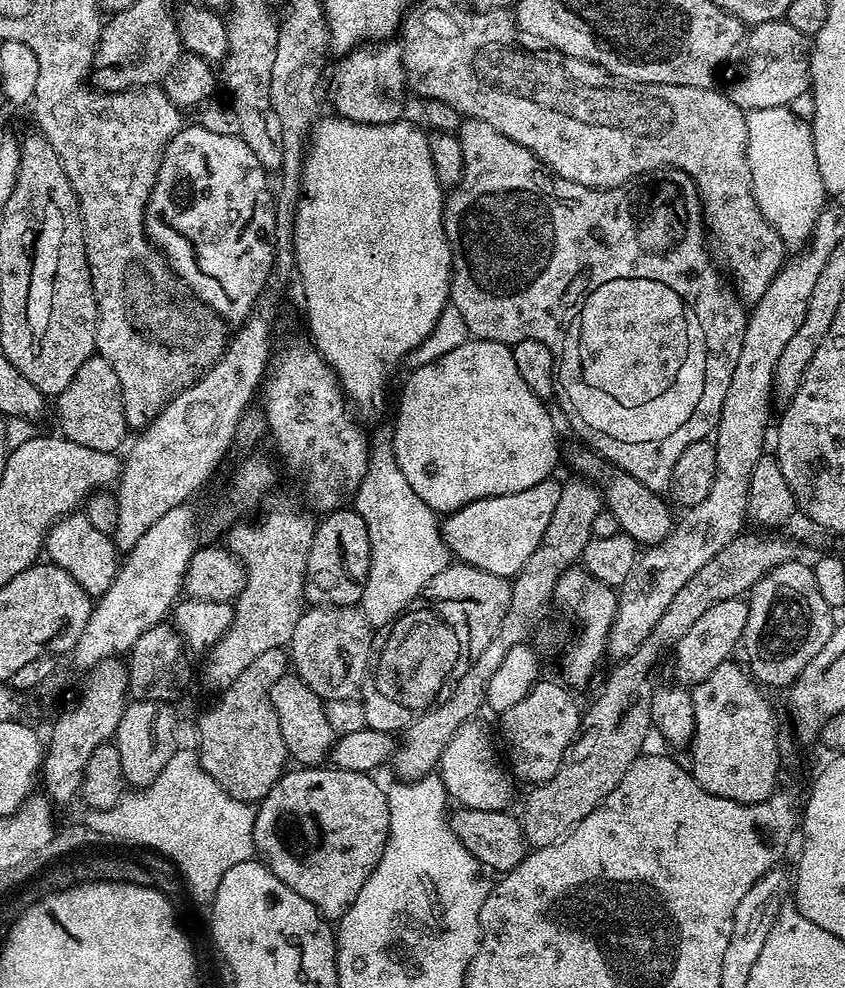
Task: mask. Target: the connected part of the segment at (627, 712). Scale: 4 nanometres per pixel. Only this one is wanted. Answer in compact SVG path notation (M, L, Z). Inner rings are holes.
M780 534L748 535L736 536L727 546L722 546L722 550L718 550L718 554L714 554L714 558L710 558L710 562L706 562L706 566L702 566L702 570L698 570L698 574L694 574L694 578L690 578L690 582L686 582L686 586L682 586L678 594L674 594L670 606L666 606L666 614L658 618L658 626L654 626L646 642L642 642L642 646L638 646L634 654L625 656L615 665L616 669L609 674L608 681L605 682L604 689L600 692L600 697L583 713L582 727L576 739L569 746L568 753L562 758L558 766L558 774L554 774L554 778L550 778L545 784L535 785L529 791L532 793L529 794L528 801L524 804L522 823L524 836L532 848L545 848L561 840L563 836L567 836L572 829L578 826L578 822L582 822L582 818L586 818L586 814L594 811L616 789L618 782L622 782L622 774L626 774L626 770L630 770L632 763L642 754L642 742L646 738L646 730L653 728L650 714L654 691L652 667L659 662L660 655L667 648L668 651L675 649L682 634L686 634L686 630L690 630L690 626L694 626L694 622L698 622L698 618L702 618L702 614L706 614L710 606L751 593L752 587L763 576L770 574L770 570L786 562L798 562L811 566L818 559L818 552L814 549L807 548L806 545L799 544L796 540L783 540Z

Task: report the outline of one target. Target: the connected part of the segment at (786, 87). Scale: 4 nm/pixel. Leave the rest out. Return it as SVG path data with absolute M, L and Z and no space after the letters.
M787 19L755 25L747 33L743 56L744 69L733 82L732 89L727 89L726 92L729 99L742 109L786 108L791 106L794 98L798 98L798 94L806 94L812 87L809 37L794 30L794 26L790 26Z

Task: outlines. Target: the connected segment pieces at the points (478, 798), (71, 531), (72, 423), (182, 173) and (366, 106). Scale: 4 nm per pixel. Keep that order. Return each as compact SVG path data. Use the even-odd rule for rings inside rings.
M480 718L468 720L458 728L458 734L450 738L442 754L438 765L438 775L449 797L459 807L503 812L509 807L508 803L512 800L514 780L498 751L493 729L491 732L482 721L483 719ZM492 736L494 741L492 741ZM496 748L498 753L496 753Z
M86 514L65 516L50 529L46 541L46 556L51 563L66 570L66 574L70 574L70 578L74 578L74 582L78 582L78 586L82 586L82 590L86 590L86 594L93 598L106 594L122 563L115 539L92 526Z
M93 354L86 362L82 362L82 370L74 374L74 382L62 390L62 394L55 397L56 416L60 419L59 431L64 439L70 442L78 442L78 446L90 446L90 450L102 450L103 452L116 452L119 444L123 442L124 435L130 432L124 413L122 402L122 386L118 382L118 374L114 374L114 366L106 362L99 354Z
M199 126L181 127L180 133L169 142L164 151L164 159L158 166L156 181L152 187L152 196L148 199L147 206L144 207L144 231L149 240L164 253L168 259L168 265L173 272L180 277L181 281L190 289L191 295L200 300L210 310L214 310L229 325L236 326L248 319L252 309L256 307L260 296L264 292L264 287L268 284L268 279L273 279L274 265L276 263L276 201L273 189L268 189L269 173L254 158L254 150L246 146L246 142L239 136L227 136L226 134L213 134L211 130L206 130Z
M372 42L367 46L357 46L351 52L341 55L340 61L336 64L336 73L332 76L332 104L336 107L335 115L345 120L353 120L359 124L389 124L395 120L401 119L404 112L404 92L406 93L406 81L404 79L404 52L396 42Z

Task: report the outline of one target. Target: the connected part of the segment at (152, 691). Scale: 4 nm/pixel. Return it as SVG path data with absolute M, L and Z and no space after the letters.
M161 622L146 630L128 654L128 691L135 700L175 703L187 688L194 668L188 662L188 648L175 625Z

